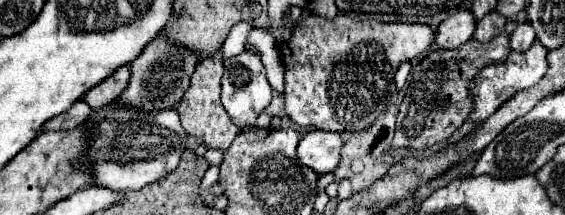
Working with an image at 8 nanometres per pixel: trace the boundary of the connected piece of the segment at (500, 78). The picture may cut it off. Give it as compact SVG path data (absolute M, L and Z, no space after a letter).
M532 43L532 47L526 53L516 53L512 51L508 55L508 59L504 63L496 63L496 65L488 65L484 67L472 81L470 81L470 95L474 99L474 109L470 113L470 121L474 121L476 125L488 121L488 117L502 105L506 103L514 93L526 89L526 87L534 87L548 71L548 63L546 63L546 53L544 47L540 47L540 43Z

